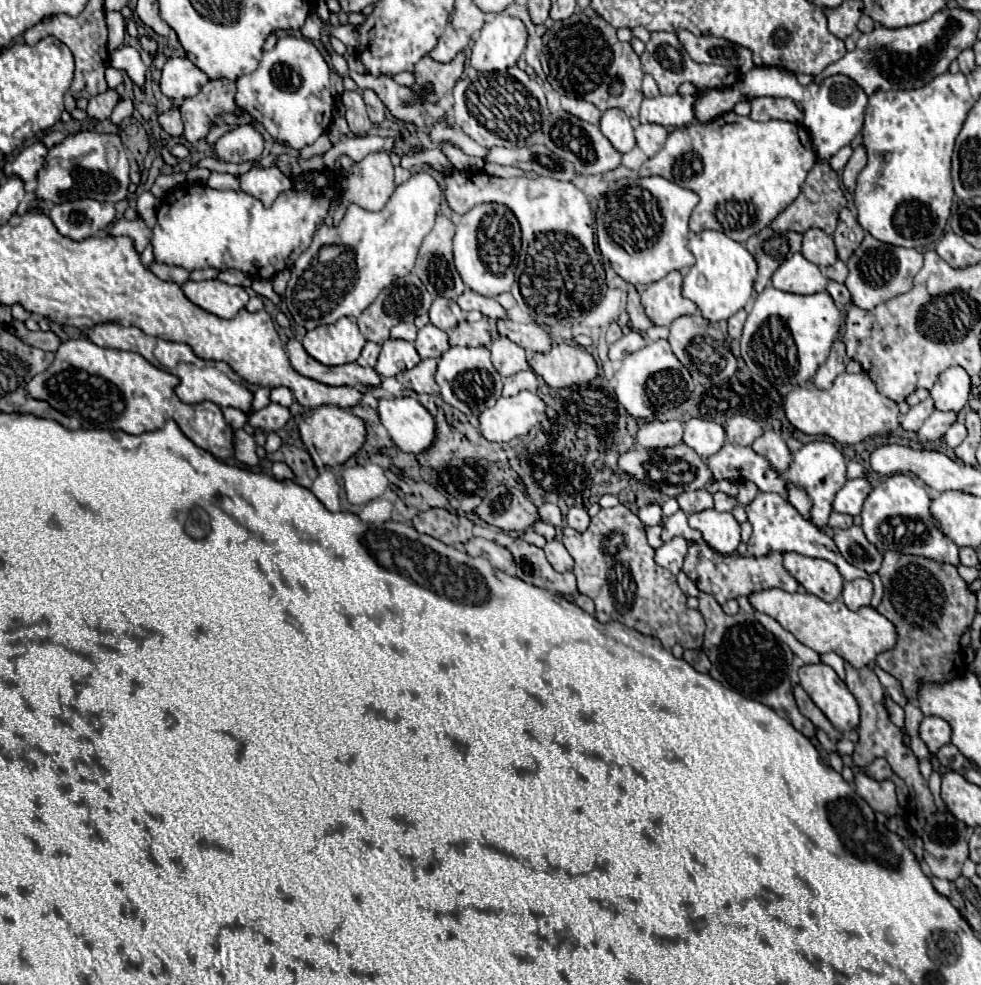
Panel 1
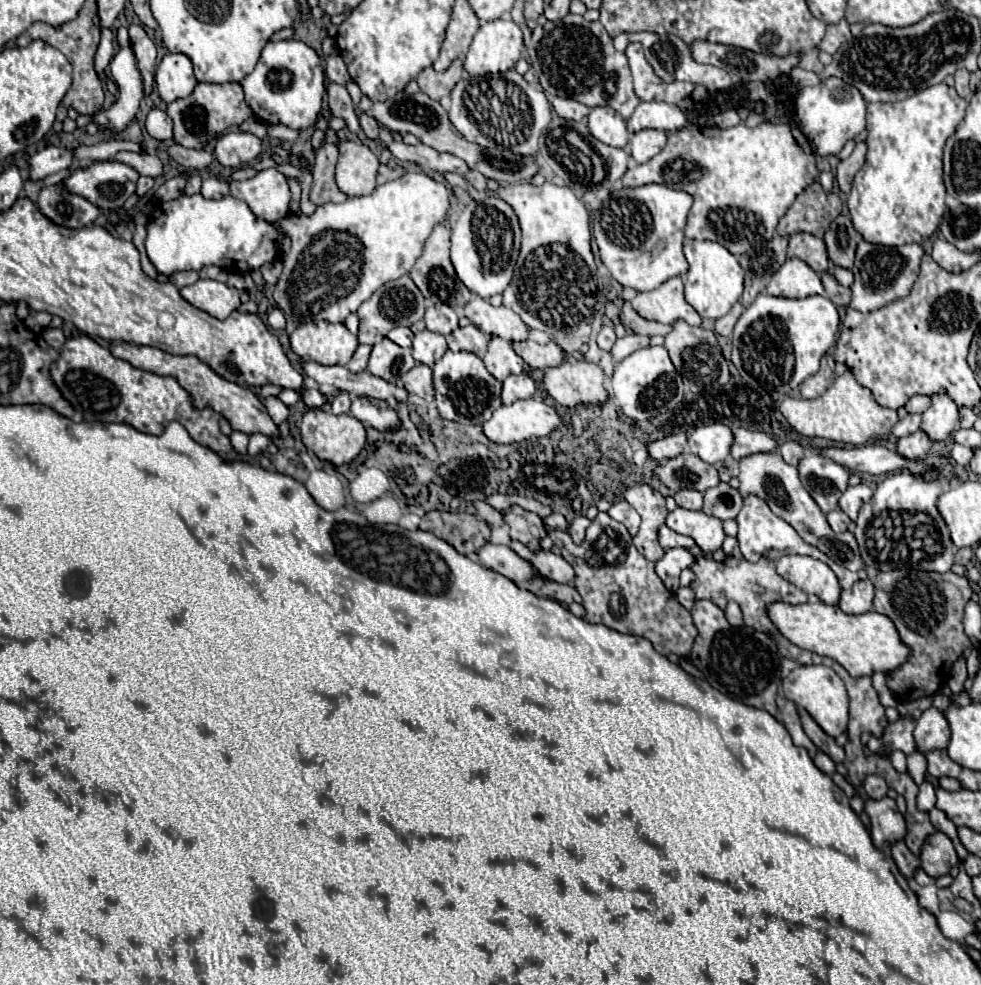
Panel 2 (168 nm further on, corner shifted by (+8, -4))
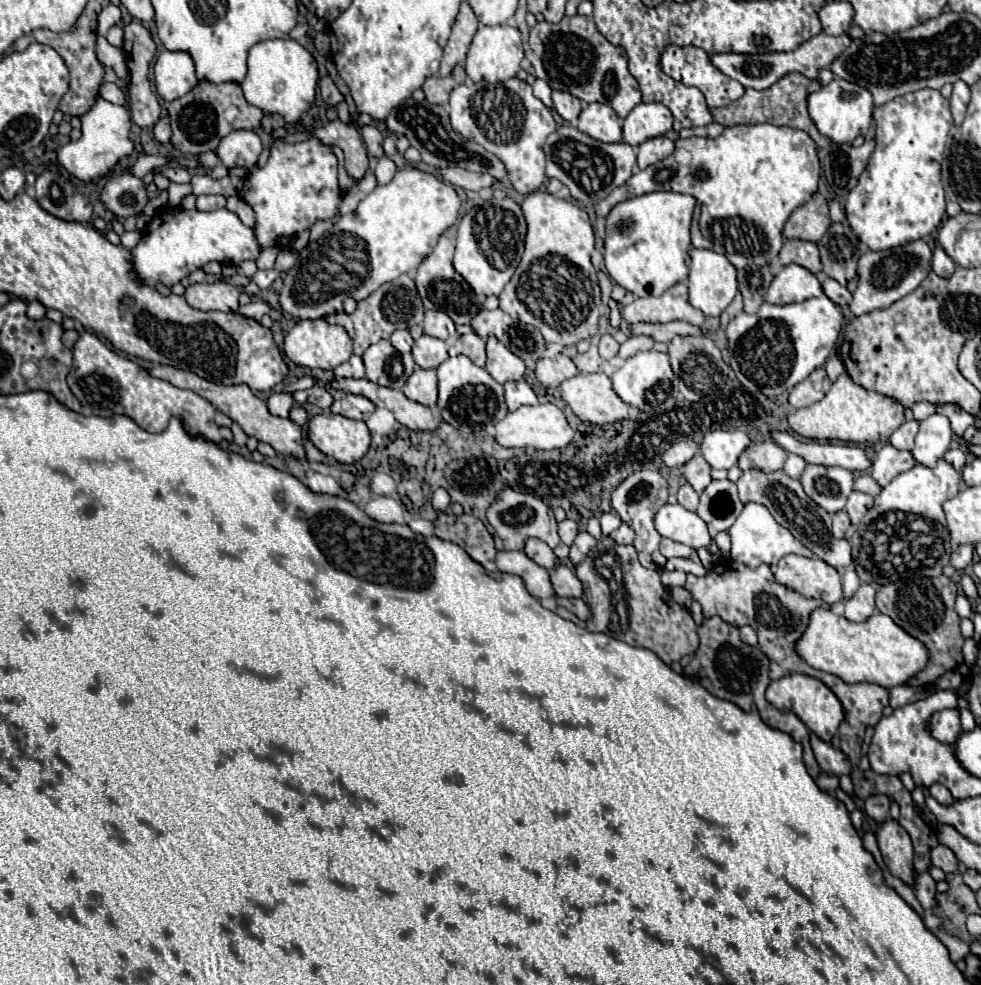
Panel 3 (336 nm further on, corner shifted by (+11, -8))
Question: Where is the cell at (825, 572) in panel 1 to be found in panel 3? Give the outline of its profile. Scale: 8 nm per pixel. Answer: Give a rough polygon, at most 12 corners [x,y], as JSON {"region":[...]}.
{"region":[[787,554],[779,584],[827,604],[843,600],[841,574],[821,558]]}

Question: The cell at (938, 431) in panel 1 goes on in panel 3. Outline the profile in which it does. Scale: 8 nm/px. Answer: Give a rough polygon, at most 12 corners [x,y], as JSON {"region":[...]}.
{"region":[[885,444],[871,466],[879,486],[915,466],[911,452]]}

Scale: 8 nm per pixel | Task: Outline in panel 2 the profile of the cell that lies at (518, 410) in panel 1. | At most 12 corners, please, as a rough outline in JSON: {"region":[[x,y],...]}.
{"region":[[542,400],[502,404],[482,424],[496,444],[546,436],[560,424]]}

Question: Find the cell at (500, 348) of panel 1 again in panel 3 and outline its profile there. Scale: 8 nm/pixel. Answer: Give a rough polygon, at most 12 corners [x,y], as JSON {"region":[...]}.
{"region":[[495,336],[485,370],[501,384],[523,378],[525,362]]}

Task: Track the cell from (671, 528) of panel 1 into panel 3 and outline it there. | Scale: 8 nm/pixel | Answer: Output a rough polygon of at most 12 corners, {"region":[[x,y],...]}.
{"region":[[661,538],[661,554],[665,558],[689,558],[691,546]]}

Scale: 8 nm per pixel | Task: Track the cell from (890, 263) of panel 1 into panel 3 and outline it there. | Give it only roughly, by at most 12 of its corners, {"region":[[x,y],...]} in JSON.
{"region":[[925,240],[865,252],[853,316],[883,310],[931,270]]}

